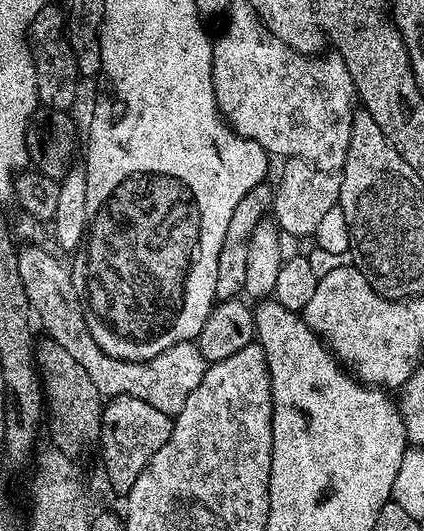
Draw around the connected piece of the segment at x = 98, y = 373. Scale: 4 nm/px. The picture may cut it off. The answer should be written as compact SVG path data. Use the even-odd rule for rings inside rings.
M28 244L25 248L23 245L19 249L18 262L18 274L22 274L26 298L30 298L35 319L48 331L45 332L47 339L58 342L58 346L64 347L86 369L86 375L94 381L94 386L98 386L101 397L142 398L142 402L150 402L150 406L162 410L162 414L175 417L182 406L186 406L186 398L190 398L194 386L198 386L204 377L206 362L200 347L187 340L170 346L170 350L162 350L162 354L152 360L110 358L100 349L98 342L94 342L94 334L90 334L90 326L86 326L84 301L74 286L69 265L64 265L59 260L61 257L55 251L52 252L36 244Z

